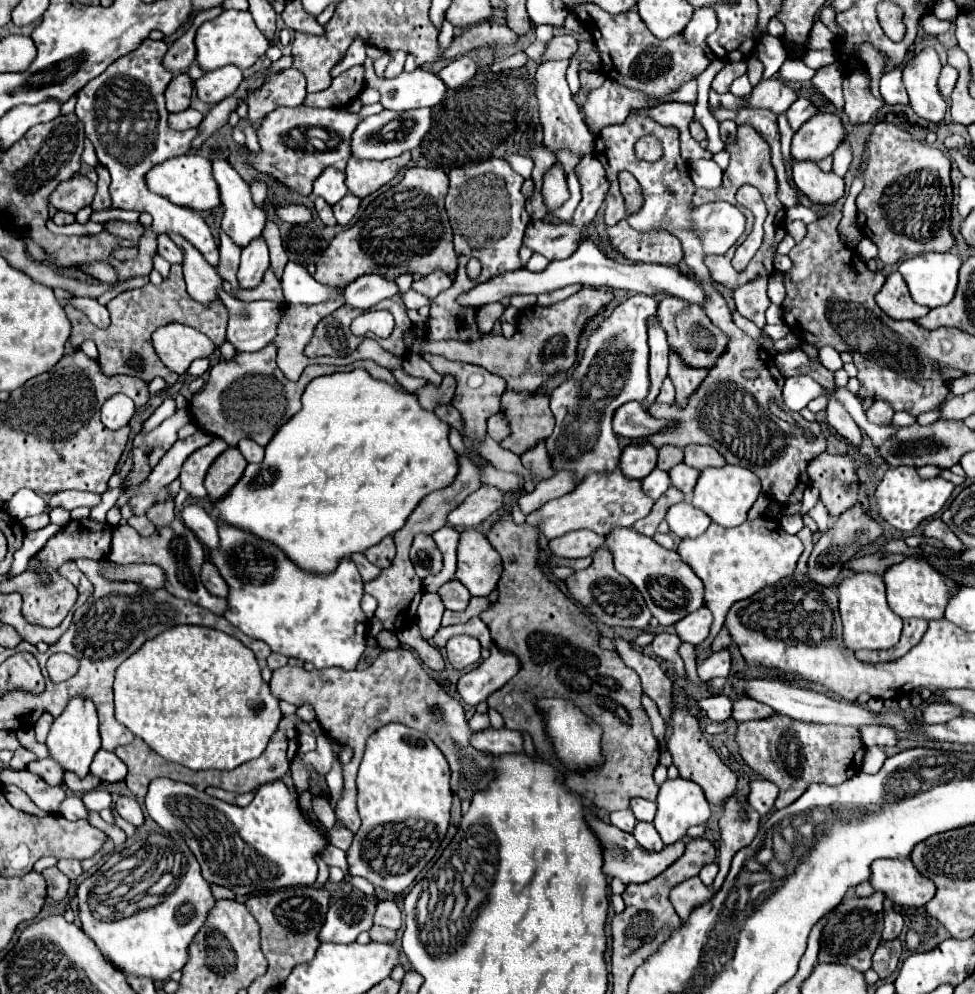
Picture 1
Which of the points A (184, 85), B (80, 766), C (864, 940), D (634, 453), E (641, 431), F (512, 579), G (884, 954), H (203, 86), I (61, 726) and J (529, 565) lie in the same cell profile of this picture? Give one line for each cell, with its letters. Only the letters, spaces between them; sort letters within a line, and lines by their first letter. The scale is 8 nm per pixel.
A
B I
C
D
E
F J
G
H

